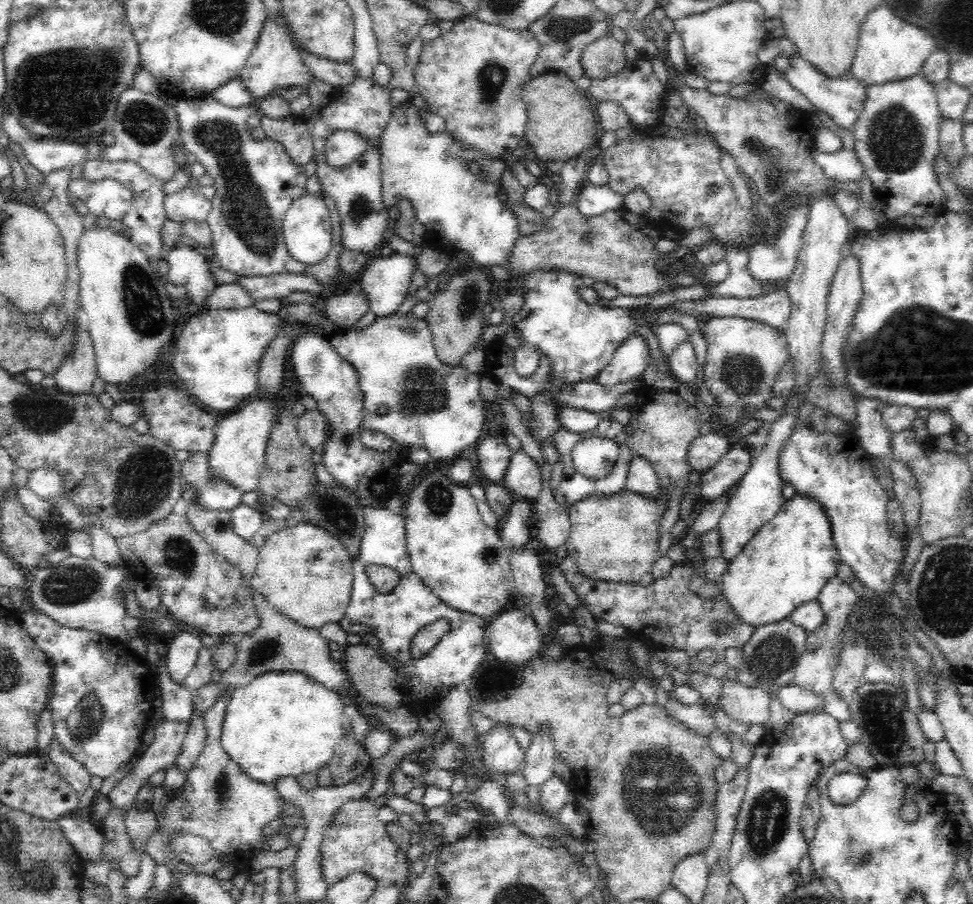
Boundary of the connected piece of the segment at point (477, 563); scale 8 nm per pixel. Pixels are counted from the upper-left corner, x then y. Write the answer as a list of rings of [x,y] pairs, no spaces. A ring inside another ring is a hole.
[[[424,470],[404,496],[408,554],[414,574],[450,608],[470,612],[480,620],[494,620],[512,598],[510,558],[500,530],[482,520],[478,504],[466,484],[456,484],[440,470]]]

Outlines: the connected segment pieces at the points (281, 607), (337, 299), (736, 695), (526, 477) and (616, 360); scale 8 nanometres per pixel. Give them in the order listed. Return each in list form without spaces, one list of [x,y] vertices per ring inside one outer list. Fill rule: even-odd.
[[[302,522],[272,534],[258,558],[258,584],[264,598],[280,616],[320,630],[326,624],[340,624],[350,608],[354,594],[354,562],[346,546],[328,530]]]
[[[360,284],[350,286],[344,294],[338,294],[328,300],[326,314],[328,320],[338,324],[338,328],[352,328],[370,312],[370,298]]]
[[[724,680],[724,704],[720,706],[730,718],[748,722],[752,726],[766,726],[772,714],[772,702],[776,700],[776,692],[764,688],[752,688],[740,682]]]
[[[518,450],[510,458],[500,484],[516,498],[526,498],[534,502],[542,492],[542,474],[538,464],[526,452]]]
[[[632,332],[616,350],[610,364],[598,374],[596,382],[604,386],[612,384],[624,384],[632,378],[638,378],[646,372],[648,364],[652,360],[650,346],[646,338],[642,338],[638,332]]]

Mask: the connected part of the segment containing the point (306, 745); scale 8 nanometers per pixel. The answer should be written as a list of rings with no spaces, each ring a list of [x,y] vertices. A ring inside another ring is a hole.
[[[266,672],[236,690],[222,734],[222,748],[246,772],[260,782],[276,782],[280,776],[302,776],[326,766],[344,736],[344,700],[302,672]]]

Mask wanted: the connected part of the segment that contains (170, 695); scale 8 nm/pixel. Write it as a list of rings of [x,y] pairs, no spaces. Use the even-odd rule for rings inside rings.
[[[160,658],[160,688],[162,688],[162,716],[166,722],[186,722],[196,712],[196,698],[190,690],[170,678],[166,662]]]

